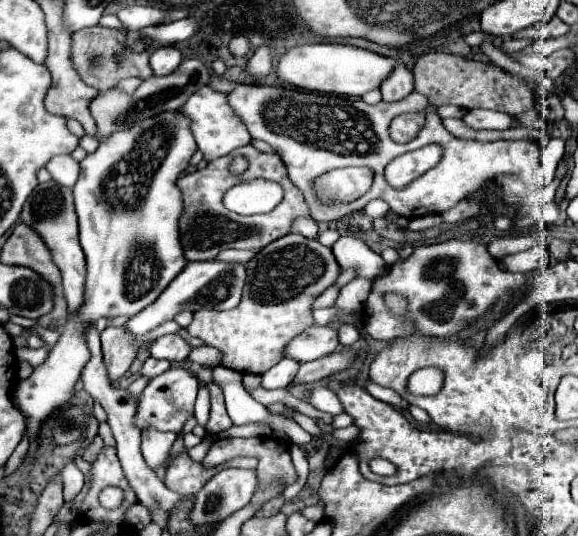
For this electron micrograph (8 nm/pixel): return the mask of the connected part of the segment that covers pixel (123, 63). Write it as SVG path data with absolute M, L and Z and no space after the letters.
M99 25L73 33L73 65L77 67L81 79L99 91L107 91L107 89L115 87L125 77L147 79L149 75L153 75L153 71L149 67L149 57L155 49L157 47L151 45L143 53L133 53L125 45L125 33L123 31L105 29Z

